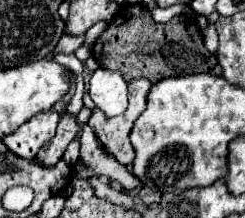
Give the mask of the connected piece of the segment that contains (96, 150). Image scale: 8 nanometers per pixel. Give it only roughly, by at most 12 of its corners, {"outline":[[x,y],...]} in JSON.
{"outline":[[81,127],[83,167],[75,177],[107,175],[129,193],[141,187],[135,175],[107,155],[91,127]]}

